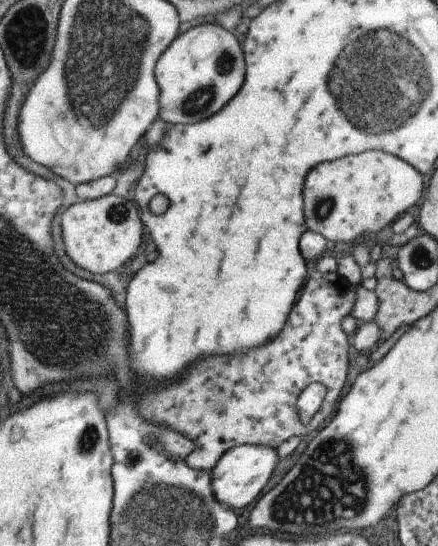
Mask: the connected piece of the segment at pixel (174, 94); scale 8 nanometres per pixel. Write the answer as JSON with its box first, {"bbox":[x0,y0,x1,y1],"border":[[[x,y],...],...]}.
{"bbox":[153,24,245,125],"border":[[[215,24],[193,27],[170,43],[170,52],[158,61],[153,75],[158,76],[162,100],[158,100],[159,120],[166,124],[189,125],[216,114],[242,86],[245,62],[240,37]]]}

